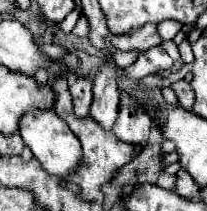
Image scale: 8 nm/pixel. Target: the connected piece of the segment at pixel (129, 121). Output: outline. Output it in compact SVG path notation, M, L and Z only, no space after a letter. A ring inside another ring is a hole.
M121 91L121 105L119 105L119 117L113 127L113 133L129 143L129 145L143 145L149 141L151 133L151 117L133 101L125 91Z

